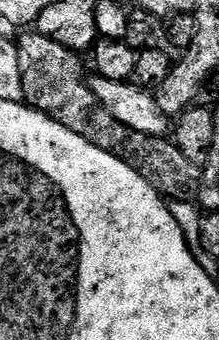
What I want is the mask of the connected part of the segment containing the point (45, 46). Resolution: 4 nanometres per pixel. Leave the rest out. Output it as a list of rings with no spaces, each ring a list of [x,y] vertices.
[[[37,32],[26,34],[22,39],[18,38],[16,43],[19,52],[20,80],[23,84],[25,105],[32,110],[40,111],[41,114],[48,115],[60,124],[64,124],[64,128],[75,130],[77,134],[87,138],[96,148],[106,150],[112,156],[124,160],[124,164],[135,167],[138,174],[144,176],[144,180],[148,180],[148,184],[152,184],[154,191],[161,194],[163,199],[171,200],[170,198],[186,198],[189,194],[190,197],[197,195],[203,173],[200,167],[192,164],[192,160],[187,160],[184,157],[184,152],[180,152],[180,148],[176,148],[169,137],[157,138],[156,136],[141,134],[117,122],[91,92],[88,74],[82,71],[82,62],[78,59],[81,57],[75,51],[64,48],[60,44],[56,44],[56,40],[48,40],[48,36]]]

